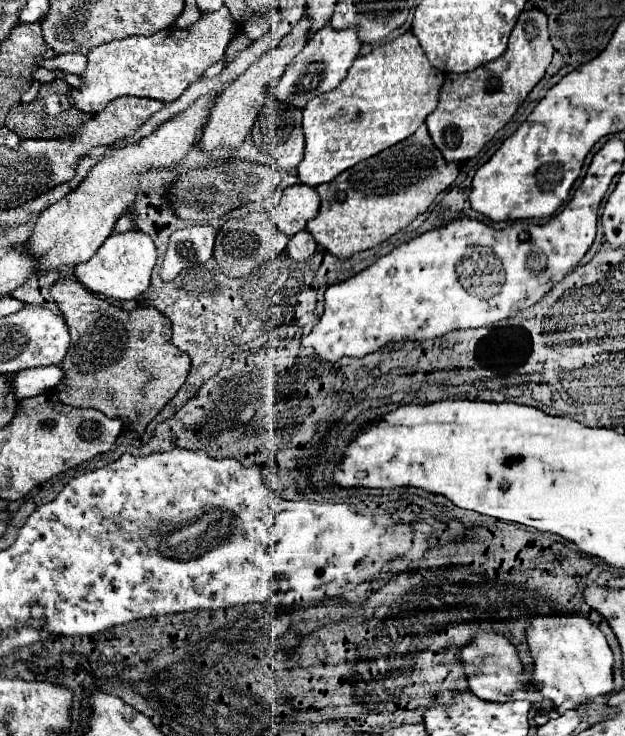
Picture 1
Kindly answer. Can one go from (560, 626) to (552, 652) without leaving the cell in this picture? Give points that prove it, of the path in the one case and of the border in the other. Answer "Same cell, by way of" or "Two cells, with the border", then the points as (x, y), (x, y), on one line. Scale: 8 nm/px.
Same cell, by way of (555, 639)

